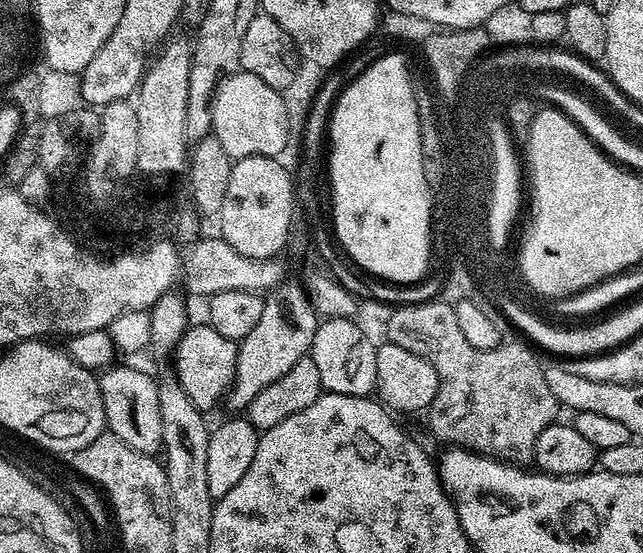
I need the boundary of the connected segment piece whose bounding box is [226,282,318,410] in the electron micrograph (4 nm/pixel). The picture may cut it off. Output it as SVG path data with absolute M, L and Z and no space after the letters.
M285 282L279 288L267 293L262 306L262 315L258 317L258 326L254 326L254 330L250 330L250 334L246 334L246 338L239 341L236 377L232 383L232 388L228 391L226 404L229 404L232 408L240 408L240 410L248 409L250 402L254 402L256 395L260 391L266 390L266 386L270 386L270 382L282 378L282 374L289 372L302 357L311 353L317 327L318 317L316 311L308 300L307 291L301 285L299 288L296 284Z

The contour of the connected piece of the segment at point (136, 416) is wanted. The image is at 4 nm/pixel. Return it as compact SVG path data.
M114 364L99 375L98 382L107 431L139 453L157 455L164 442L157 380L136 368Z

